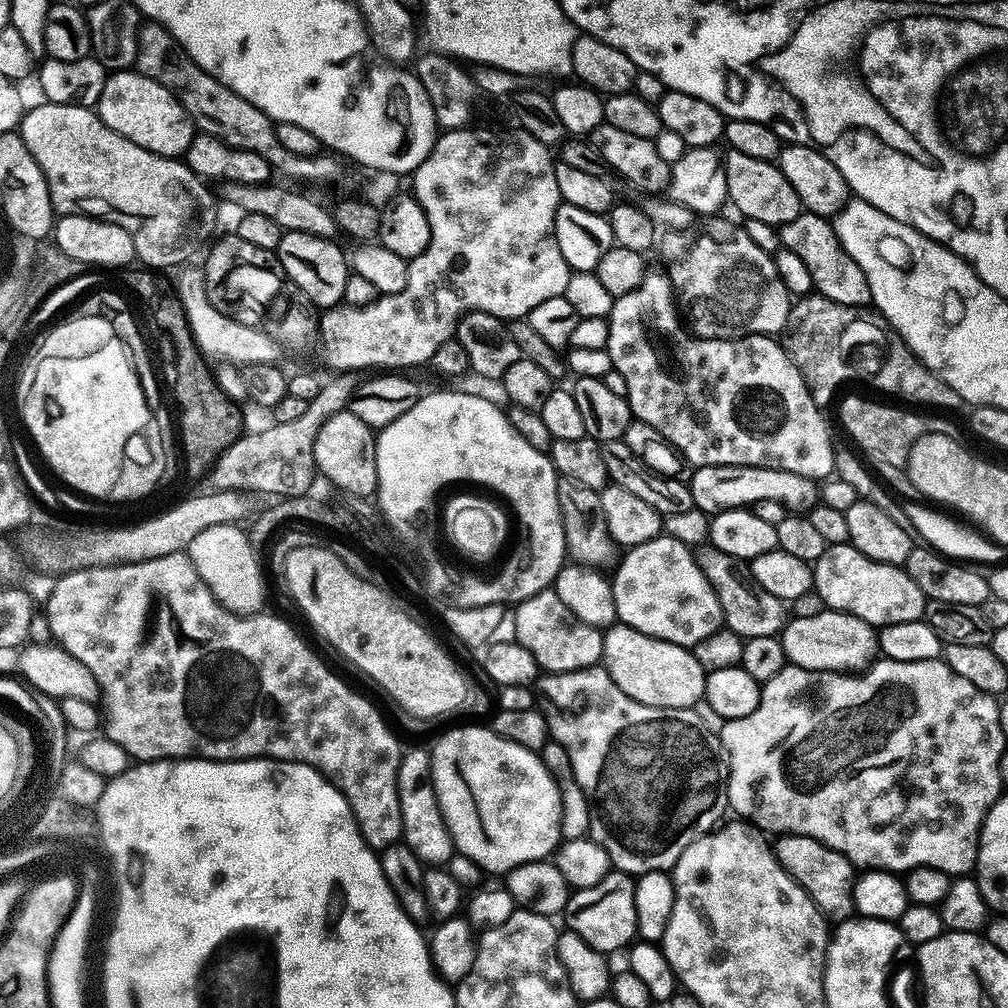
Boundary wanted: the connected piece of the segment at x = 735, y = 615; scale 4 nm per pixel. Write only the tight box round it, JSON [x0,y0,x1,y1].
[694,546,786,640]

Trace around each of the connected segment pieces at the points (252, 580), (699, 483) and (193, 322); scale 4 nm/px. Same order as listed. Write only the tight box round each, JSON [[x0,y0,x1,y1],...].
[[186,523,264,616],[690,464,821,514],[174,266,276,366]]

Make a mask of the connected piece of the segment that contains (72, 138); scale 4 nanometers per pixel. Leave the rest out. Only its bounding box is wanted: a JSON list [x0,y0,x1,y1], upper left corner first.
[18,102,216,270]

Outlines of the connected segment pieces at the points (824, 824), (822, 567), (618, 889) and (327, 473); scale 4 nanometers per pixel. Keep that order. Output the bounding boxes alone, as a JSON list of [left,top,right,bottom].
[[719,658,1006,878],[814,544,926,626],[562,870,637,954],[314,410,378,498]]

